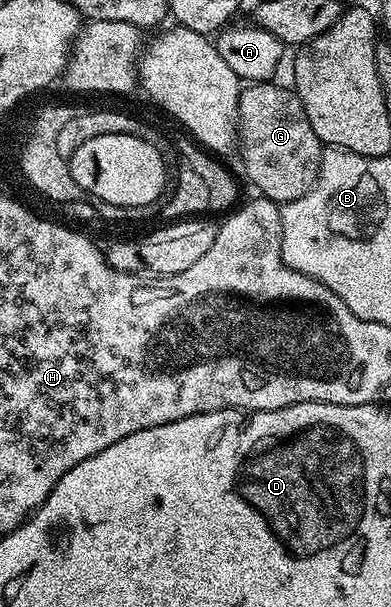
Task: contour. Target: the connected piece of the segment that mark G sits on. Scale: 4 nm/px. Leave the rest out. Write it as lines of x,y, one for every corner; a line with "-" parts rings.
249,84
242,89
239,108
237,109
237,128
239,131
239,151
245,161
245,170
249,178
258,186
260,193
278,204
299,200
315,184
317,173
321,167
323,143
315,136
315,128
311,128
311,120
307,120
307,112
292,89
280,90
274,84

